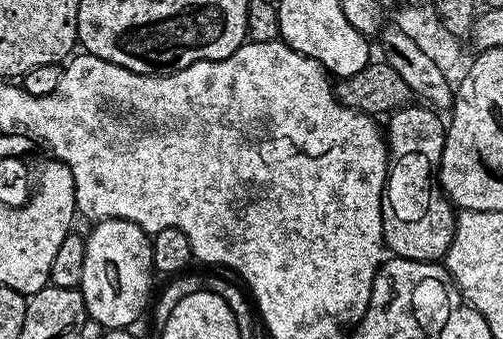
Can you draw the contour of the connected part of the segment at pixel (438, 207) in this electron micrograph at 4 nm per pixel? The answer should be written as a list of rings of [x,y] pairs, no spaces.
[[[410,104],[402,110],[388,115],[387,145],[389,147],[389,176],[385,179],[385,194],[381,198],[383,236],[390,255],[416,262],[440,263],[451,248],[453,233],[457,227],[455,207],[444,194],[438,192],[439,183],[435,177],[437,165],[445,143],[446,123],[442,115],[425,104]]]

